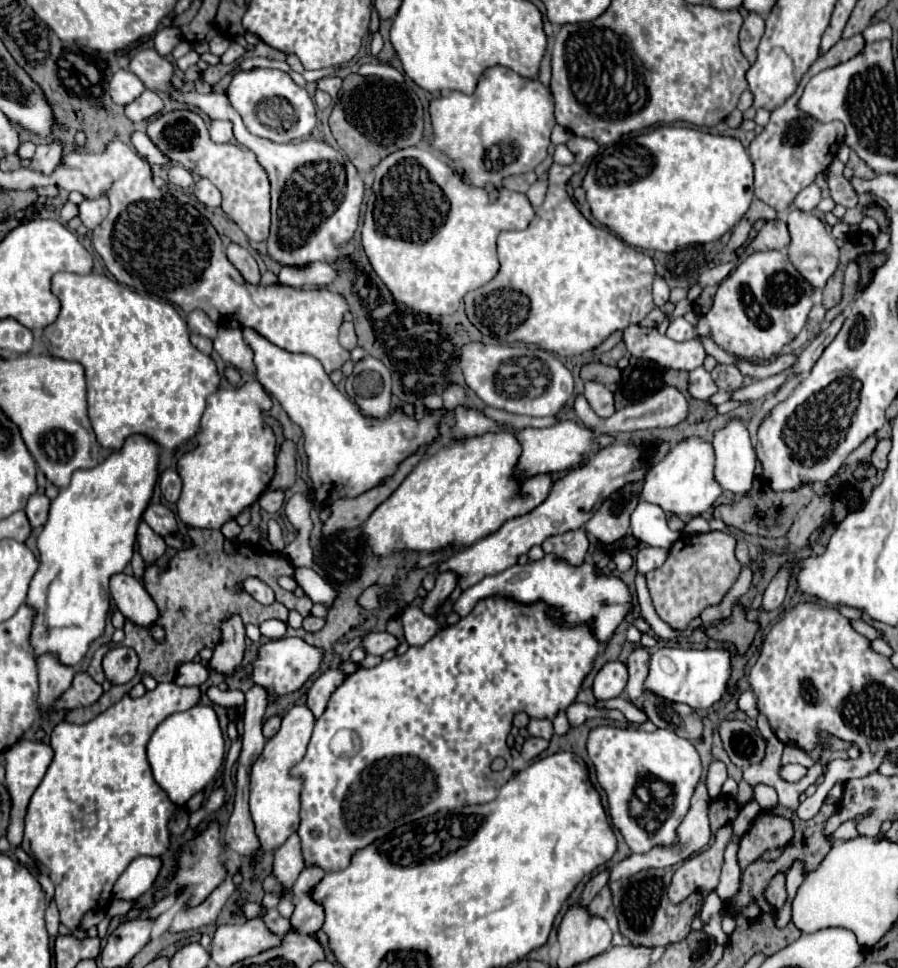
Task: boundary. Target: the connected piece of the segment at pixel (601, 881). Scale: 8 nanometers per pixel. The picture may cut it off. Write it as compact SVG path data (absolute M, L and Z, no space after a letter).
M603 869L603 871L599 871L595 877L591 877L589 879L589 883L585 885L585 889L583 889L583 895L581 895L581 905L583 907L587 907L589 905L589 901L601 891L601 887L603 885L607 885L607 881L609 881L609 869Z

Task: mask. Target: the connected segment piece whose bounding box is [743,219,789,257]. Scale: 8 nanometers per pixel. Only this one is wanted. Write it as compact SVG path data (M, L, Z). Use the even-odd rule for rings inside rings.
M783 219L767 221L755 235L755 239L745 247L743 257L751 255L755 251L765 251L765 249L785 249L789 245L789 231L787 223Z

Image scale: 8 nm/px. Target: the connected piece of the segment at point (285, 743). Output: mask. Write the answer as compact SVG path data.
M307 705L291 707L287 715L281 719L281 729L277 731L275 737L271 737L265 743L265 749L261 751L259 759L253 765L249 805L255 823L255 833L265 853L283 845L287 837L295 833L299 827L299 795L301 795L303 779L293 777L291 769L303 759L307 743L311 739L313 725L315 725L315 717Z

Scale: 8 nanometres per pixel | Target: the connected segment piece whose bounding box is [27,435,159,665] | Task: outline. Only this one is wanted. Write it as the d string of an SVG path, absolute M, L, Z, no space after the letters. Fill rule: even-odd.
M129 435L119 451L87 471L75 471L71 483L51 501L49 519L37 537L39 569L31 579L27 605L37 611L31 645L35 655L57 653L61 663L77 665L103 629L109 611L109 577L121 573L133 555L137 525L151 501L159 477L159 445L147 435Z

